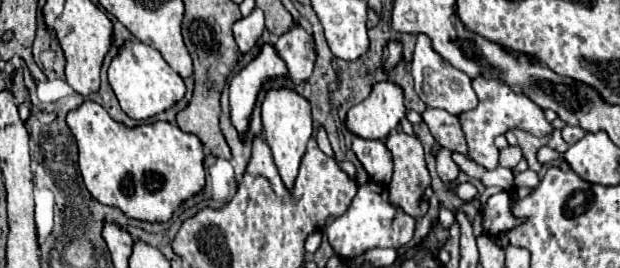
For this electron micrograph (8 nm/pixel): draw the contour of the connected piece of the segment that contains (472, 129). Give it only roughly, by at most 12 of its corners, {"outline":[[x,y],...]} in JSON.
{"outline":[[477,76],[477,108],[461,112],[467,154],[493,170],[493,140],[519,128],[553,132],[543,110],[499,78]]}

